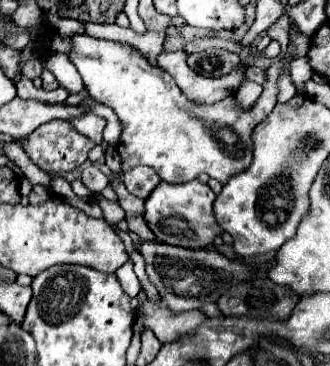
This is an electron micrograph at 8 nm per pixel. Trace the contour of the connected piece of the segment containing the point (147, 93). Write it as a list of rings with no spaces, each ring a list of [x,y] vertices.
[[[291,20],[289,44],[295,48],[295,52],[289,60],[277,58],[265,70],[263,92],[251,108],[241,108],[235,100],[235,94],[215,104],[199,104],[189,100],[179,90],[169,72],[165,72],[161,66],[149,64],[135,46],[125,42],[73,34],[71,50],[67,56],[79,70],[89,94],[105,106],[113,108],[117,120],[123,126],[117,144],[123,172],[133,166],[145,164],[153,166],[165,182],[189,182],[205,172],[225,184],[231,174],[251,164],[251,132],[255,124],[259,124],[259,120],[263,120],[263,116],[267,116],[267,112],[271,112],[271,108],[277,104],[277,82],[283,74],[285,62],[305,56],[309,50],[309,42],[311,38],[303,34]]]

